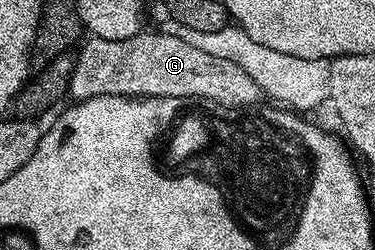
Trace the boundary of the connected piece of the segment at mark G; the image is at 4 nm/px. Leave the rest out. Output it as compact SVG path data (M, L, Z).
M158 29L143 30L141 35L128 37L124 41L87 38L77 48L68 95L74 101L101 95L147 99L180 97L187 101L211 99L226 107L246 107L242 109L253 108L250 106L260 99L256 81L252 81L252 77L248 77L240 65L224 57L212 57L212 53L204 53L204 49L188 45L188 41L180 41L180 37Z

